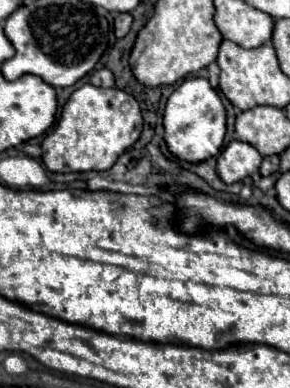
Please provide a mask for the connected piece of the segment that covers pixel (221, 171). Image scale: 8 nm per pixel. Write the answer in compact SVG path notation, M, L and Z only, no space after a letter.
M233 139L217 157L217 175L227 185L241 181L259 171L261 159L263 157L253 145Z

